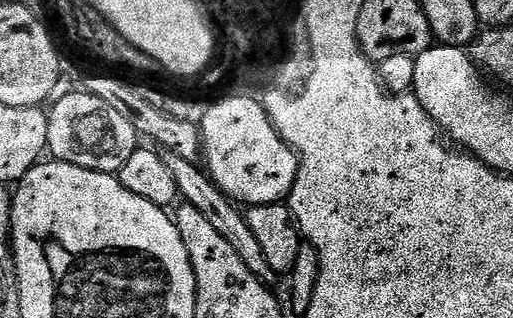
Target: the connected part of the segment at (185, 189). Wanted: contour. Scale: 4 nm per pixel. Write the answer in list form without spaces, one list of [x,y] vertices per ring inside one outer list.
[[[167,153],[165,160],[177,179],[180,198],[186,204],[197,207],[197,211],[201,211],[201,215],[205,215],[205,220],[221,234],[221,239],[225,239],[225,243],[229,243],[229,247],[233,247],[233,251],[237,251],[237,255],[241,255],[241,263],[245,263],[245,267],[249,267],[249,271],[253,275],[257,275],[259,281],[268,287],[274,286],[277,275],[273,271],[273,267],[269,267],[269,262],[265,259],[265,254],[262,253],[253,231],[249,231],[249,223],[244,210],[230,197],[223,194],[223,191],[211,182],[211,178],[196,162],[181,159],[176,153]]]

